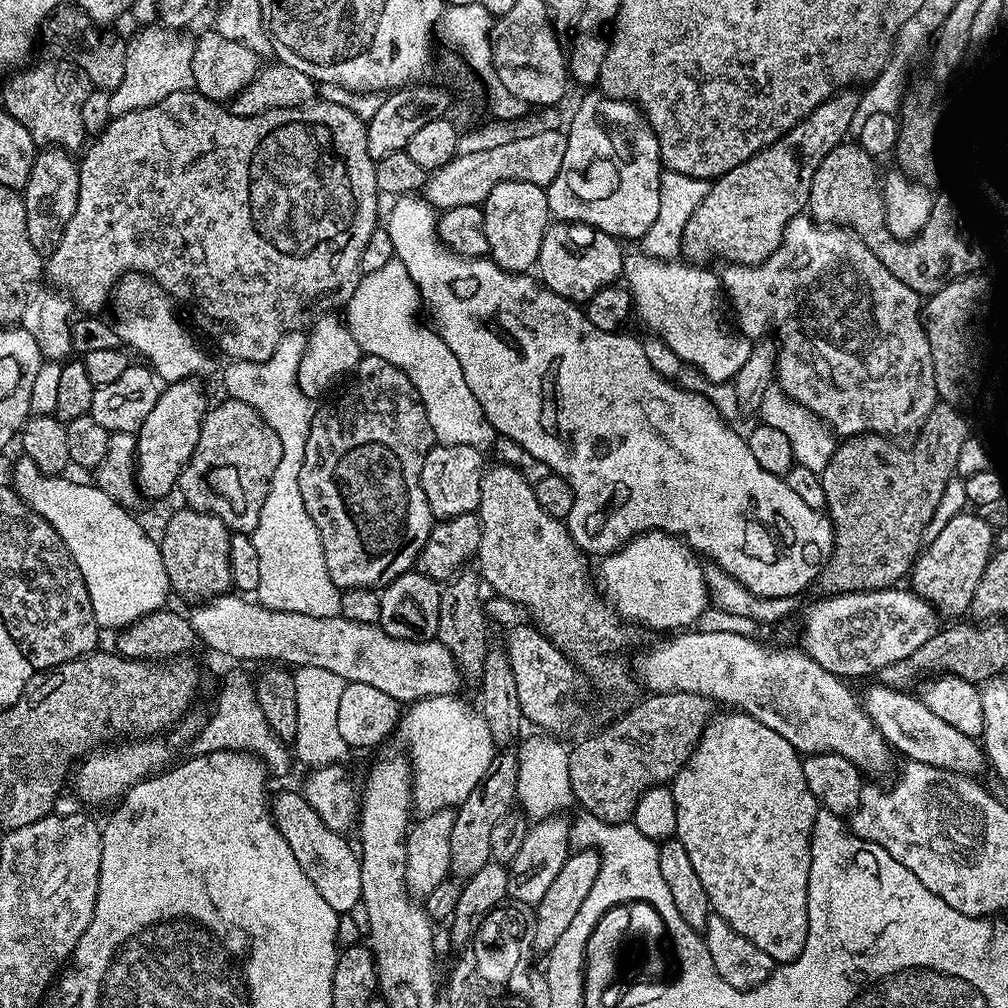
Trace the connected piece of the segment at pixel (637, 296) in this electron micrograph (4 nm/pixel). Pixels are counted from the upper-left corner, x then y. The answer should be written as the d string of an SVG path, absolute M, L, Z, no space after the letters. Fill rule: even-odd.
M641 250L624 257L623 283L632 296L635 319L640 319L658 338L684 362L691 364L712 381L731 381L748 357L749 345L739 331L728 329L720 309L721 293L715 275L703 272L692 262L656 260Z

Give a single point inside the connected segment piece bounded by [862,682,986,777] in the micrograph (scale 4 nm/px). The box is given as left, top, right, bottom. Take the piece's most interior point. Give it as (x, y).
(905, 723)

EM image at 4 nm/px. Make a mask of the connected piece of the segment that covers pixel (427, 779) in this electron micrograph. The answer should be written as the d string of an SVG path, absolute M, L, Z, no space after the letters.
M459 695L431 696L417 700L412 708L403 713L403 727L408 727L408 749L406 755L412 765L412 802L420 814L443 812L455 809L482 782L490 770L490 762L497 754L497 746L490 738L490 726L486 718L475 707L463 704Z

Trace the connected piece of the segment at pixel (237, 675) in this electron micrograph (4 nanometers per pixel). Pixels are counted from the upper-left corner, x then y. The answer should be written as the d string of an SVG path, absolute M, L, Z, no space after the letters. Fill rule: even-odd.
M231 665L223 678L218 702L212 716L202 730L193 738L188 746L188 754L193 756L208 756L218 752L247 752L260 757L261 763L269 775L284 776L292 764L294 756L291 749L277 739L262 714L256 700L256 689L253 677L243 669L243 665Z

